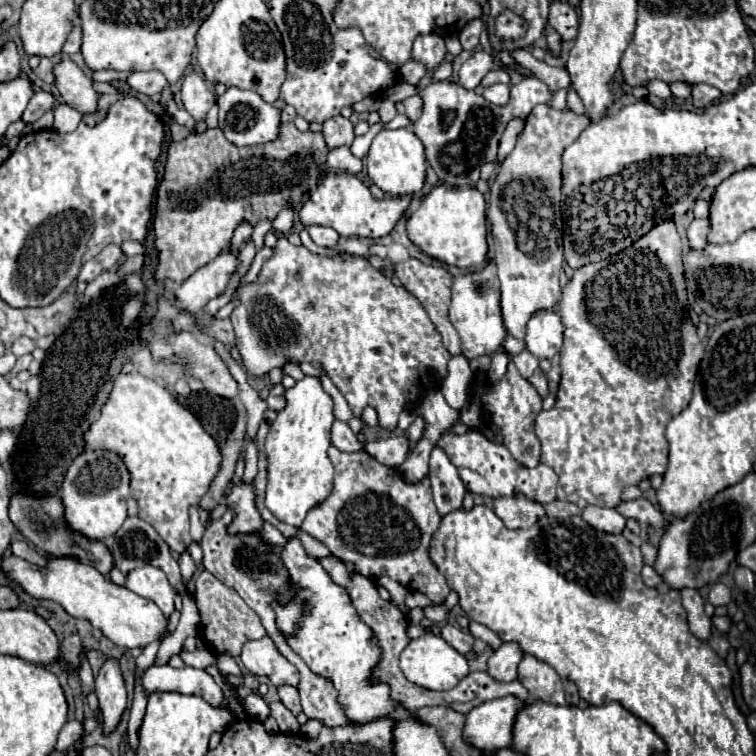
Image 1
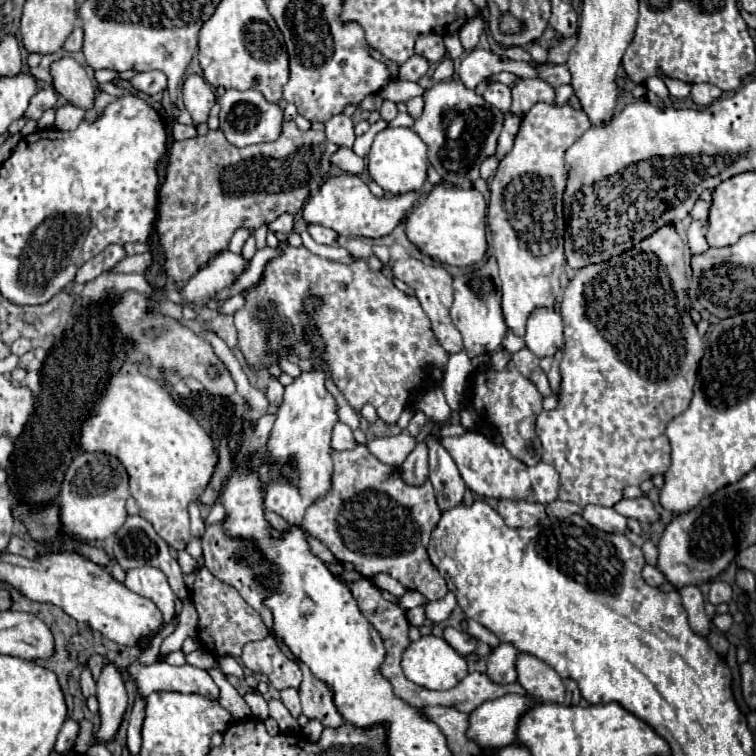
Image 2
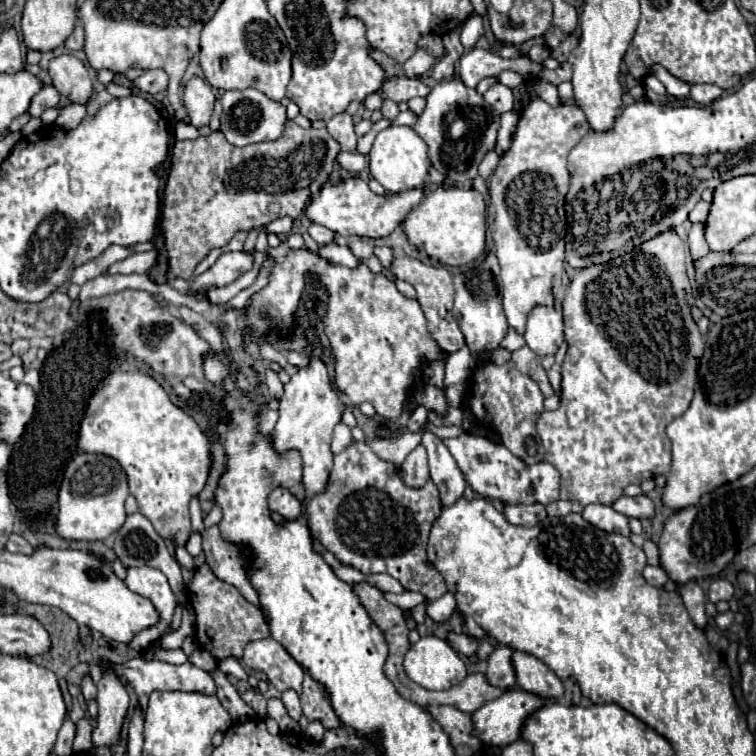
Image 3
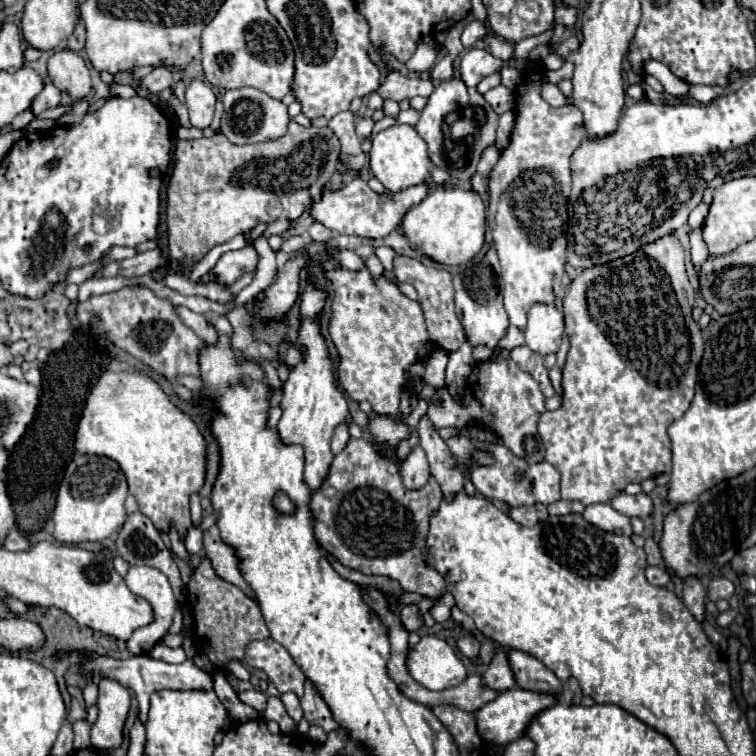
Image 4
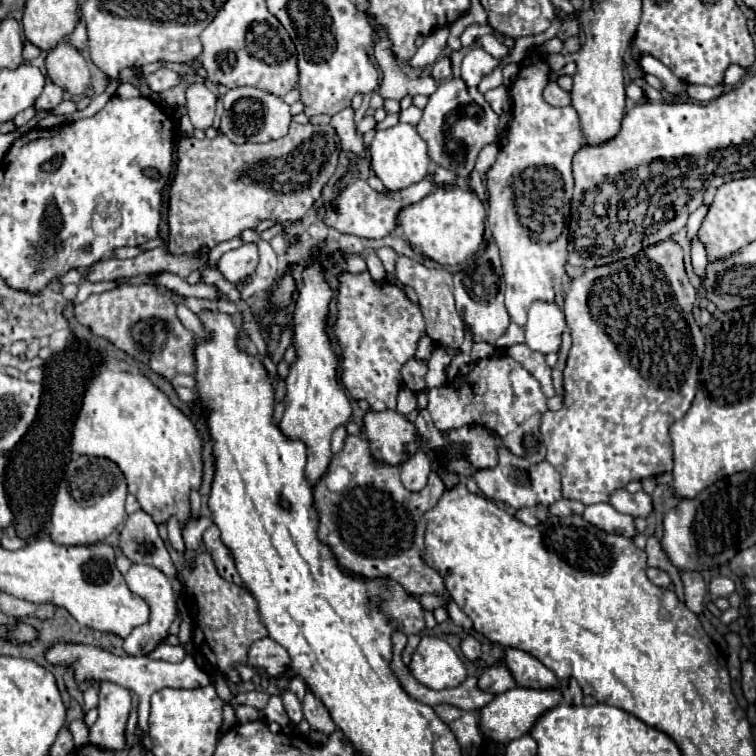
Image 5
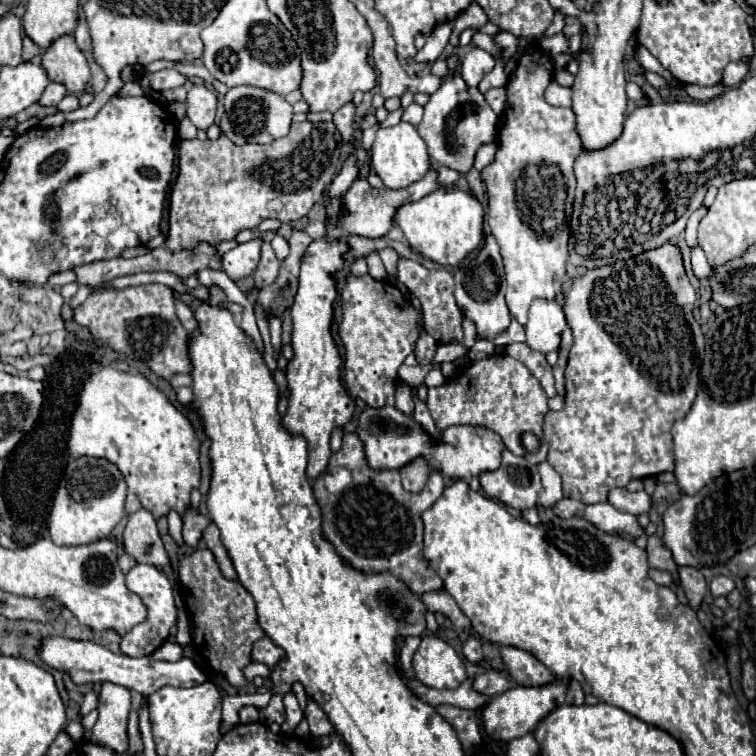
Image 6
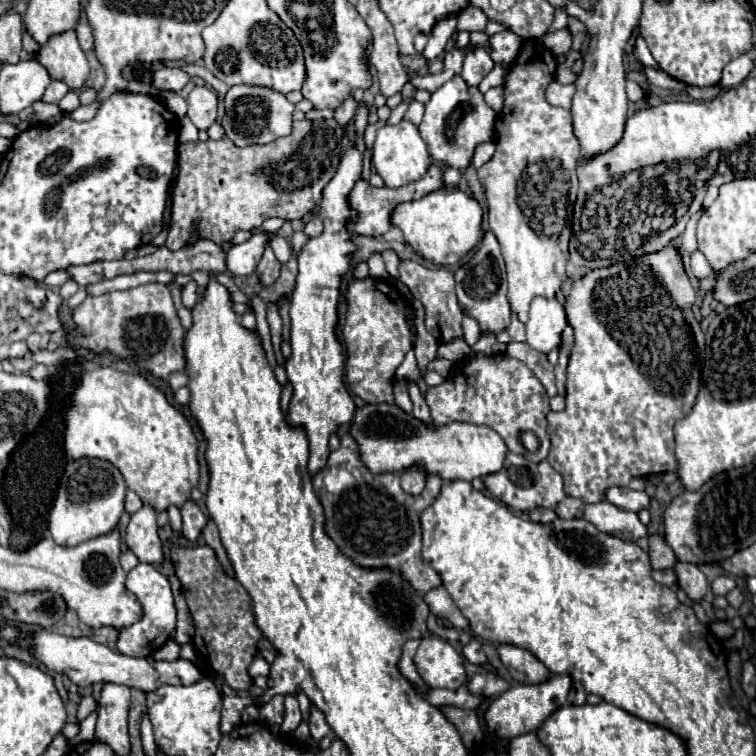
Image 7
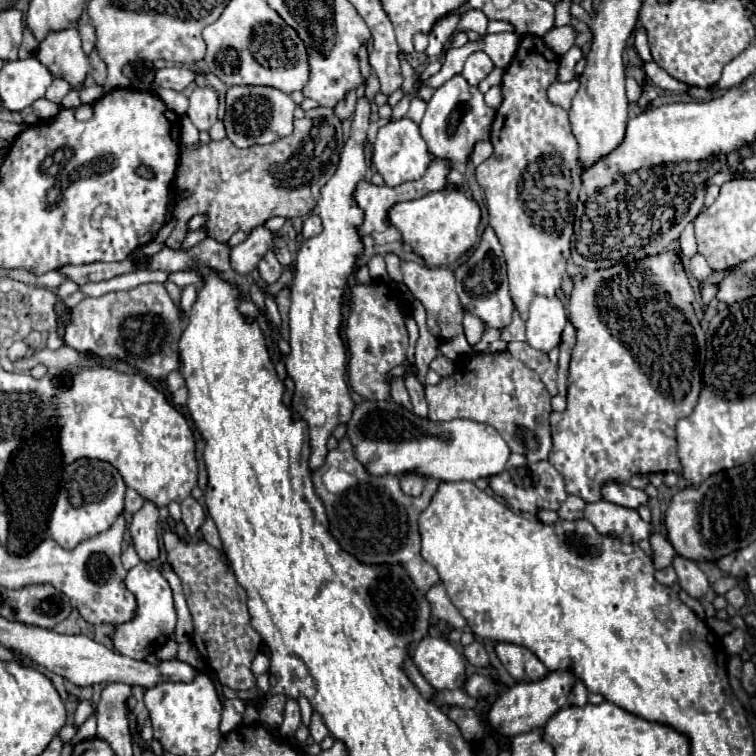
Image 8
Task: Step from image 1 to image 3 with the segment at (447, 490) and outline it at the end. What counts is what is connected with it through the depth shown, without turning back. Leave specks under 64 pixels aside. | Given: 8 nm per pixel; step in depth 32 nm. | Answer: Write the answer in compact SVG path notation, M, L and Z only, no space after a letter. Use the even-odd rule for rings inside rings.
M424 432L422 444L428 450L430 480L440 490L440 504L452 506L464 494L464 488L466 488L464 476L456 466L456 460L452 458L452 454L448 452L448 448L442 444L442 440L436 434Z

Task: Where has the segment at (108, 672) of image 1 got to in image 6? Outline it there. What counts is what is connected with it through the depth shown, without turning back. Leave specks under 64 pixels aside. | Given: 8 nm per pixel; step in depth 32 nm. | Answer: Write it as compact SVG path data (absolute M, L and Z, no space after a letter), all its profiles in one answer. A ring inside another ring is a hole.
M104 682L100 690L98 720L92 728L92 742L108 746L114 752L126 752L126 722L130 712L130 690L112 682Z

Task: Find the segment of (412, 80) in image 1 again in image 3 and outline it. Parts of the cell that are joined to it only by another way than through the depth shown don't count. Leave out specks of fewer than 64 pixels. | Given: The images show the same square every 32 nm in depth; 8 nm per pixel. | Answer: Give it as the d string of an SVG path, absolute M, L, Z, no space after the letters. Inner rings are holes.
M418 50L412 58L408 58L408 62L404 62L402 74L406 78L420 78L432 68L432 64L434 64L434 58L430 54L426 54L424 50Z

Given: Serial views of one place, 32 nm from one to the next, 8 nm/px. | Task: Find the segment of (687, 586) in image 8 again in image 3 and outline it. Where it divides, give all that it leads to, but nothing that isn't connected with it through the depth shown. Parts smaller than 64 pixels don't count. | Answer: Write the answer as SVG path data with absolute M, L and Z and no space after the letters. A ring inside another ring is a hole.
M688 582L682 586L680 596L682 596L682 602L684 602L692 622L696 622L696 626L700 626L700 630L704 630L708 624L708 618L704 614L704 592L702 592L702 588L696 582Z

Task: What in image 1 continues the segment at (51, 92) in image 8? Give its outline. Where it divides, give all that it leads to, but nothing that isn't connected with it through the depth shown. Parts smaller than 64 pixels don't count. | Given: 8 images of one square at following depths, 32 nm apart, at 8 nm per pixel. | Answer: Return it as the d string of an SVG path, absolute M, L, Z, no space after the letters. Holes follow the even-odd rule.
M36 92L36 94L30 98L30 102L28 102L28 106L26 106L24 114L22 114L22 120L24 120L26 124L32 124L32 122L36 122L44 112L52 110L52 106L54 106L54 96L52 96L50 92Z

